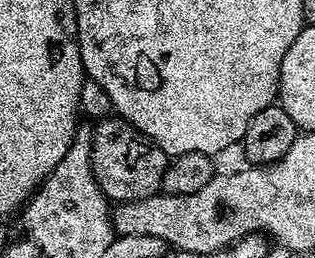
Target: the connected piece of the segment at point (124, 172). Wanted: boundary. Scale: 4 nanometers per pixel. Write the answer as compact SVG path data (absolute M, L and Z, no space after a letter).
M109 114L106 120L101 120L98 124L94 123L92 129L93 173L103 194L110 201L142 200L161 192L163 174L171 159L162 148L148 140L134 124L128 124L116 114Z

